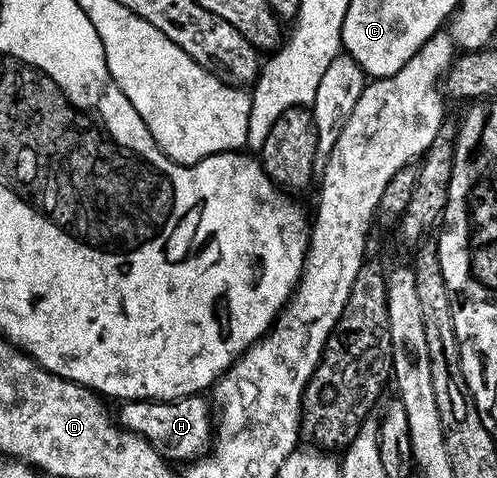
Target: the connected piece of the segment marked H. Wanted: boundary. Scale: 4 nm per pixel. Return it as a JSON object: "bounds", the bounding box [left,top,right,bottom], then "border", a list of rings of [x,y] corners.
{"bounds":[116,395,214,462],"border":[[[190,395],[168,402],[149,402],[146,399],[128,400],[119,405],[121,408],[119,411],[117,410],[116,418],[119,425],[125,427],[126,430],[134,431],[142,438],[148,439],[149,443],[156,448],[158,454],[167,461],[184,460],[183,462],[188,462],[205,455],[209,451],[214,438],[212,410],[209,403],[206,404],[204,399],[205,397],[201,395]]]}

